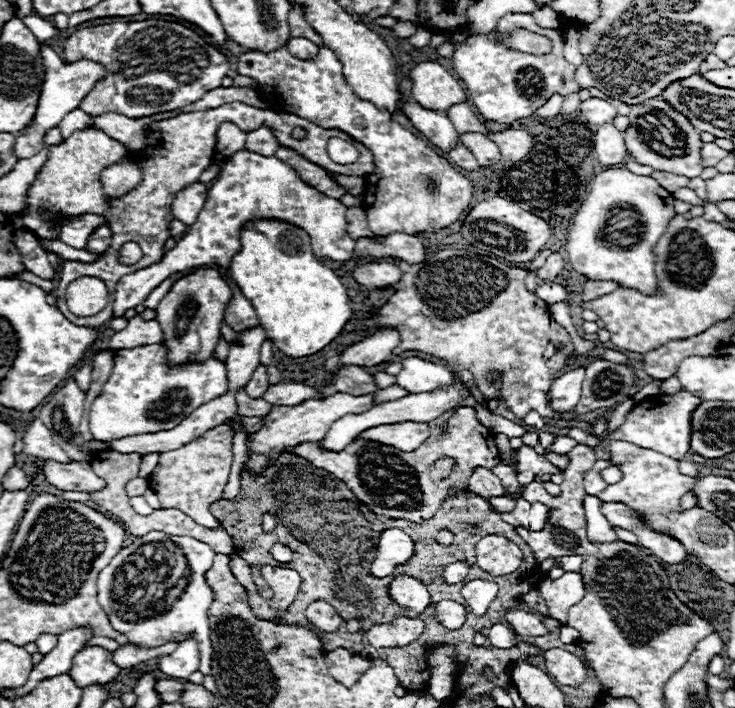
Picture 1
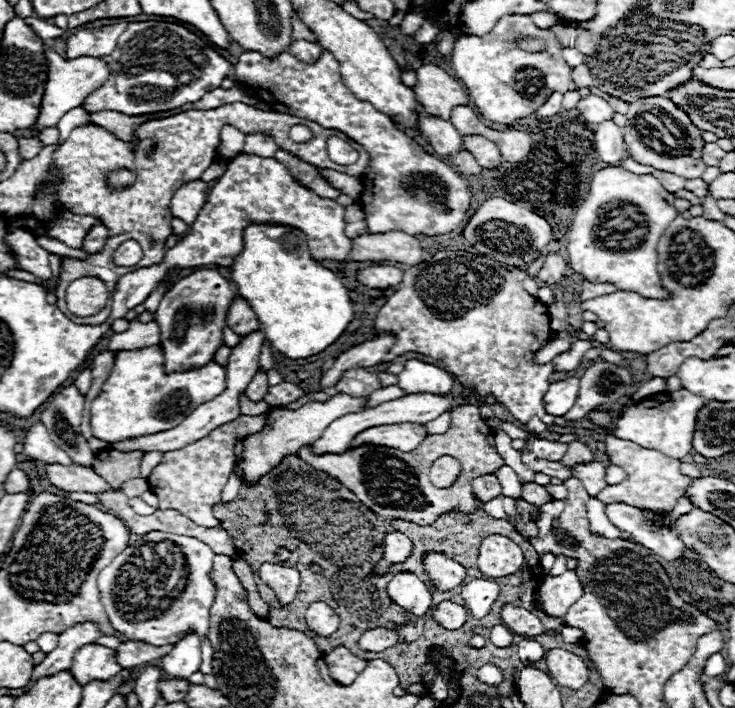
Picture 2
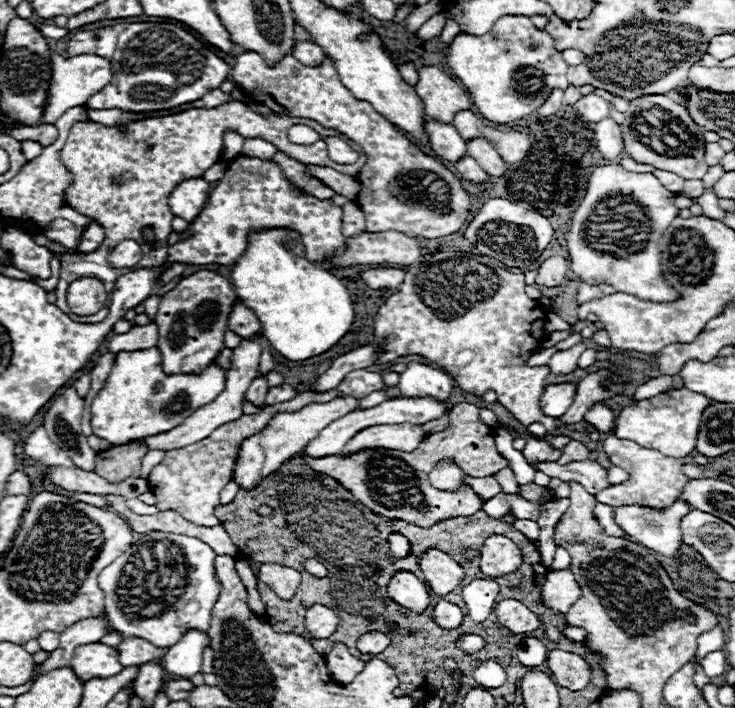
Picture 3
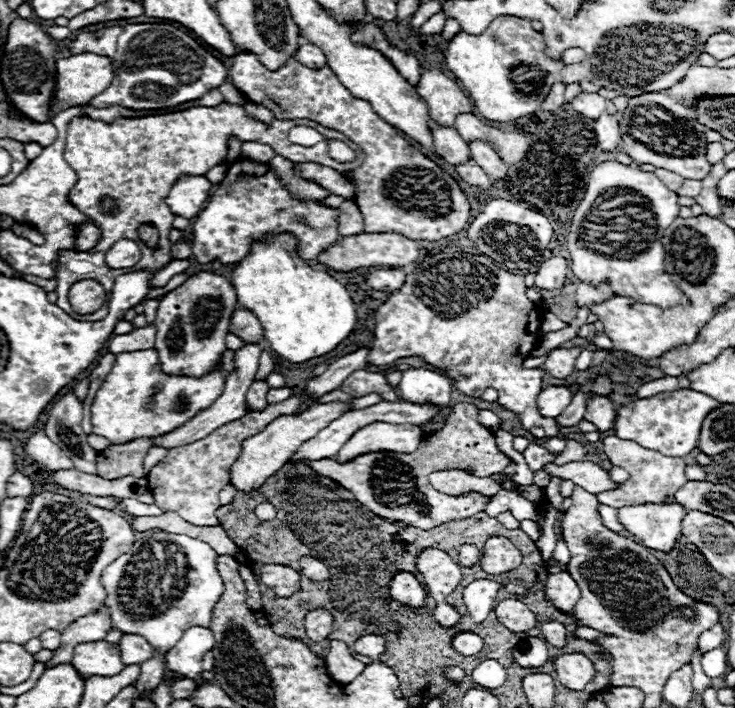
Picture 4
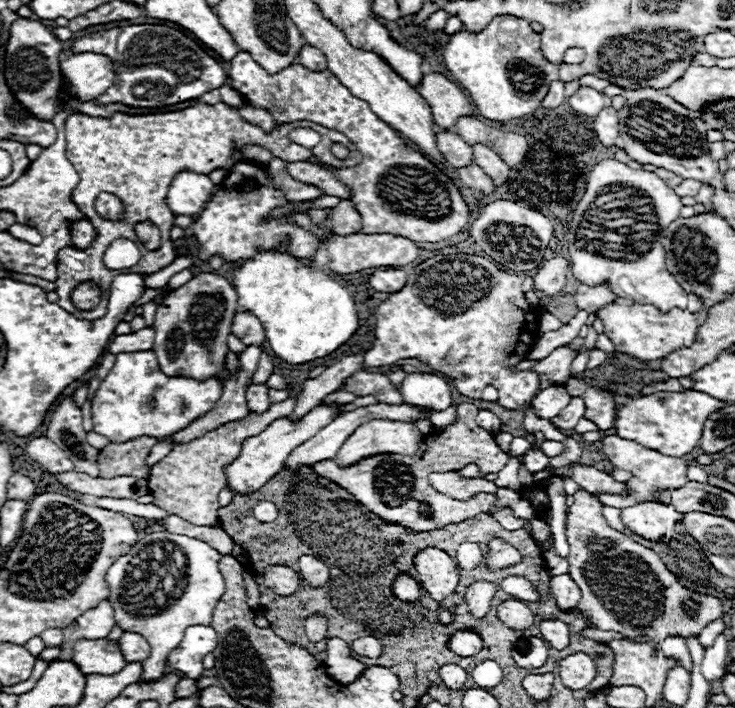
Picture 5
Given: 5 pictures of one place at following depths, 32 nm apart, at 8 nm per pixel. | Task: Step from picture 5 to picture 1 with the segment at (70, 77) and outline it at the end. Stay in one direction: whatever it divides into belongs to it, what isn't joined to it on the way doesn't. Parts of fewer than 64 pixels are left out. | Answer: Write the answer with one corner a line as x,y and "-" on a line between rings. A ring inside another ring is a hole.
40,42
42,48
42,64
44,64
44,84
42,84
42,92
38,98
38,108
36,114
32,118
32,122
16,136
16,144
14,144
14,154
18,158
30,158
34,154
38,154
42,148
46,148
44,144
44,136
50,128
58,126
62,122
62,118
72,112
74,108
80,106
82,98
86,96
86,92
90,92
90,88
104,78
104,68
100,64
88,62
88,60
80,60
74,64
64,64
62,58
44,42

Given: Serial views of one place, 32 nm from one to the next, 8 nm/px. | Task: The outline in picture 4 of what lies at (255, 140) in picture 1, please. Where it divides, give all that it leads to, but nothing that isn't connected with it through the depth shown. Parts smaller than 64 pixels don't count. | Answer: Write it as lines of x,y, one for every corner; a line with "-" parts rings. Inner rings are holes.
244,142
242,144
243,155
251,160
267,163
274,157
275,152
270,146
260,142

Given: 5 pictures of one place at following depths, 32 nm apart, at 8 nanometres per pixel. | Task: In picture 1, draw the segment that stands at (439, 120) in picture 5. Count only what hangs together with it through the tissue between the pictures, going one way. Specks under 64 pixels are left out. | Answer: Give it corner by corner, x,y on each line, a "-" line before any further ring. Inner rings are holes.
418,62
412,66
410,80
410,94
424,108
446,112
450,104
466,102
466,94
456,78
436,62

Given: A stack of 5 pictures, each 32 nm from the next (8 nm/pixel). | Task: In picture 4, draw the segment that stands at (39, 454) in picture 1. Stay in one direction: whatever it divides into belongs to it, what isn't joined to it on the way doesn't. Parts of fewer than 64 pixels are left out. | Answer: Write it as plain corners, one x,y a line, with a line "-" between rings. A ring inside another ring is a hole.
38,430
34,432
28,440
26,440
26,446
24,446
24,452
40,462
46,470
58,470
58,468
74,468
72,460
46,436
44,430

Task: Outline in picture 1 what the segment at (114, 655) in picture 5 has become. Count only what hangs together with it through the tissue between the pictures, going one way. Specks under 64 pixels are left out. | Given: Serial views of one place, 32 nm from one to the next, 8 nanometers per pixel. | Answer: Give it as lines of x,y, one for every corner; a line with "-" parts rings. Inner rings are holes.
84,646
78,656
74,656
70,676
82,688
92,684
110,684
118,678
122,670
112,662
112,652
98,646

